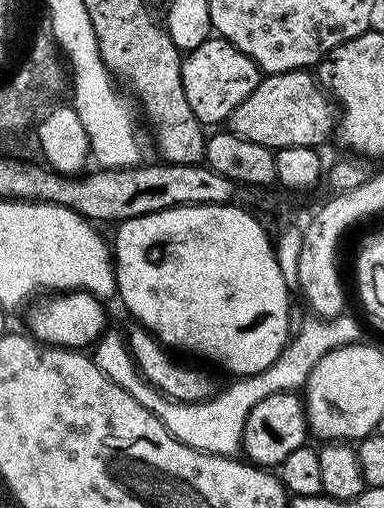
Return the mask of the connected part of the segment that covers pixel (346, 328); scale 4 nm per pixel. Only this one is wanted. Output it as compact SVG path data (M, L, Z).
M350 314L330 318L310 318L288 339L287 345L281 350L277 362L265 370L252 376L240 376L232 379L231 385L222 392L216 391L209 400L198 400L195 404L187 404L184 400L171 400L164 392L158 392L147 379L139 373L139 367L133 362L130 350L127 349L127 337L122 331L104 331L93 345L95 365L125 394L137 398L149 414L153 414L185 446L196 448L202 452L212 452L218 456L234 457L243 447L243 430L245 418L249 418L249 410L261 402L261 398L269 398L274 392L295 392L295 383L305 382L313 370L313 366L325 358L333 350L343 348L347 344L360 343L359 324Z

